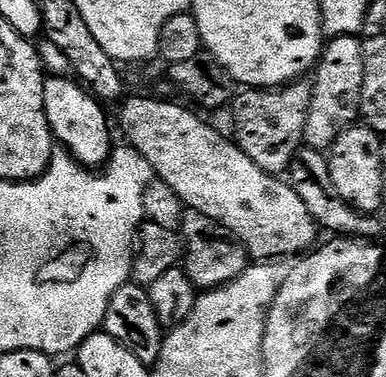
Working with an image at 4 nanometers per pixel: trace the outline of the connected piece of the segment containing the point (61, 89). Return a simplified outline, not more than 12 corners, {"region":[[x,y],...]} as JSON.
{"region":[[75,79],[44,81],[52,135],[81,166],[114,147],[105,105]]}

